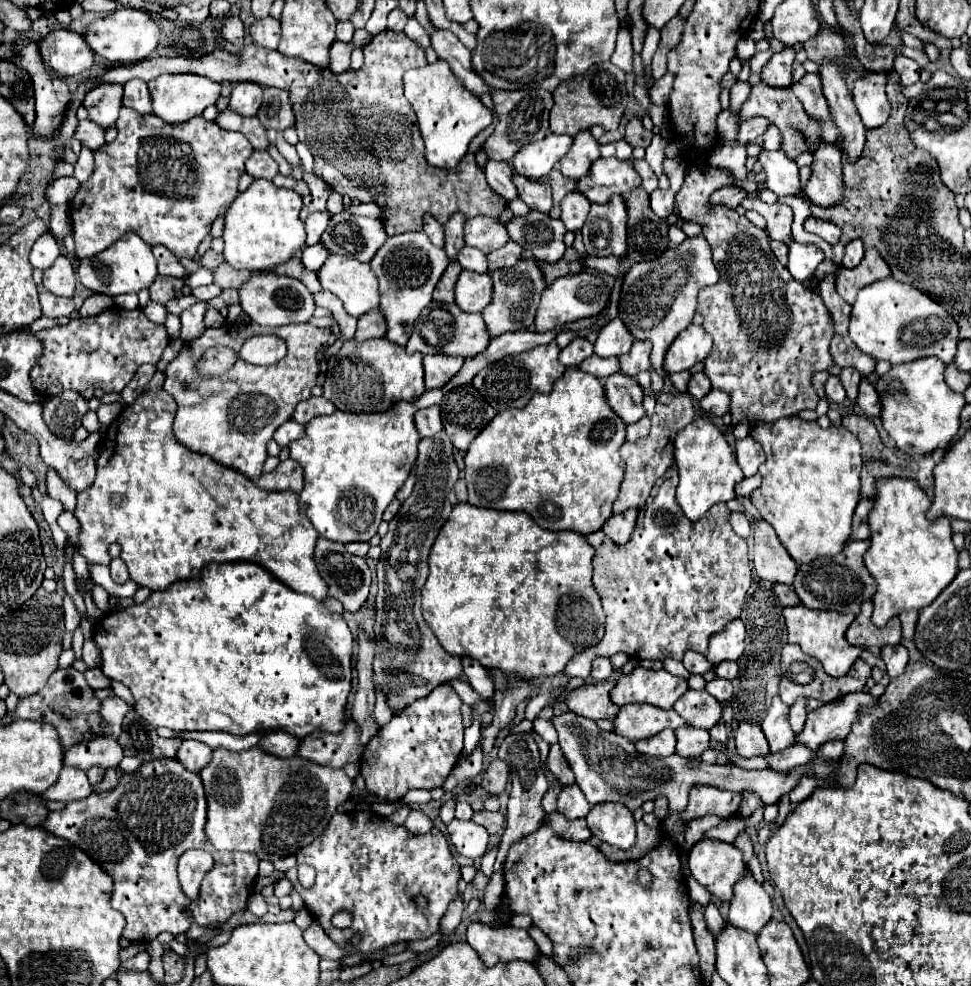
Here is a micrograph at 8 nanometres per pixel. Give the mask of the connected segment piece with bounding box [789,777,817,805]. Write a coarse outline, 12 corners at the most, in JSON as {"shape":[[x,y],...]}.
{"shape":[[805,777],[791,793],[793,805],[801,803],[817,787],[817,779]]}

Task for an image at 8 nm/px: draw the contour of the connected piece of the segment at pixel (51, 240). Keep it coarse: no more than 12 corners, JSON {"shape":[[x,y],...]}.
{"shape":[[43,233],[31,249],[31,265],[47,269],[59,257],[51,233]]}

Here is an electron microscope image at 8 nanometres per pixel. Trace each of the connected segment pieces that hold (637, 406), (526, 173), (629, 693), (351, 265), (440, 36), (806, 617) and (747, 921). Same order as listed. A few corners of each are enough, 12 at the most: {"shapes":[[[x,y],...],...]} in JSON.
{"shapes":[[[615,373],[605,379],[609,405],[625,425],[645,415],[637,379]],[[547,133],[511,161],[513,171],[541,181],[571,149],[569,135]],[[635,667],[611,691],[615,705],[671,709],[687,681]],[[329,255],[317,271],[353,317],[379,307],[369,263]],[[449,31],[431,35],[437,57],[473,95],[491,87],[475,73],[471,51]],[[785,607],[789,643],[831,677],[863,651],[849,645],[851,613]],[[747,871],[735,885],[727,921],[757,935],[771,899]]]}

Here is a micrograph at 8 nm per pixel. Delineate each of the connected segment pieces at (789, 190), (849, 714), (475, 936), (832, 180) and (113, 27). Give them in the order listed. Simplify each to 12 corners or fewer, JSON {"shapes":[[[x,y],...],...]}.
{"shapes":[[[761,151],[775,195],[801,191],[799,167],[785,151]],[[847,693],[807,715],[795,741],[817,749],[845,739],[879,699]],[[475,921],[467,943],[487,967],[515,959],[537,963],[529,933]],[[819,145],[805,195],[817,207],[843,199],[835,145]],[[147,11],[95,19],[85,41],[111,63],[149,59],[161,27]]]}

